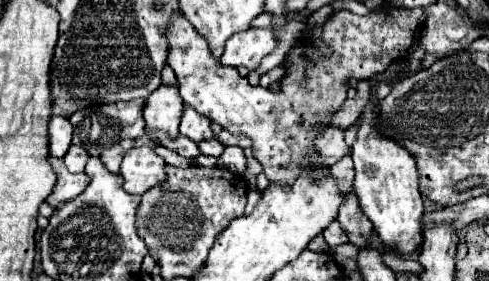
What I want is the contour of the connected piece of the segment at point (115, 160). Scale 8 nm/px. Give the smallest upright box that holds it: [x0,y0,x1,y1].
[101,139,135,173]

